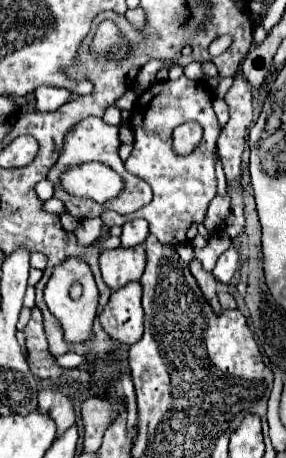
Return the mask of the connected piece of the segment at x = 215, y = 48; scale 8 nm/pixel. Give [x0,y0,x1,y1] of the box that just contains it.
[209,35,232,56]

